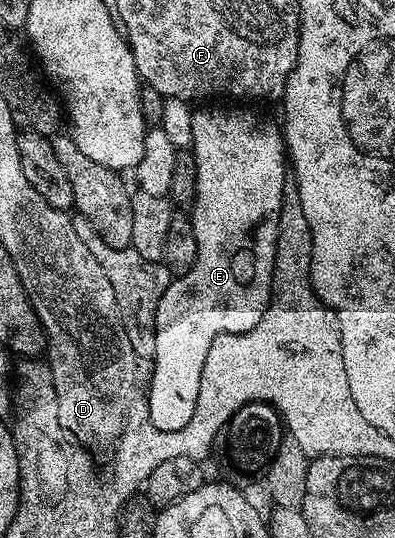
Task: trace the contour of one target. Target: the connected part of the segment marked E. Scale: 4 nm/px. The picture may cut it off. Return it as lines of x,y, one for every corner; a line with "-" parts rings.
194,110
192,116
192,140
194,159
196,160
196,196
194,204
189,211
190,223
196,232
196,244
198,245
198,255
192,264
192,268
187,274
177,275
160,296
160,304
156,308
156,352
152,359
154,371
150,374
150,399
146,406
148,417
157,430
172,431
183,430
192,418
192,412
196,408
198,392
202,387
202,372
204,370
204,360
208,356
208,348
212,346
212,340
220,334
229,334
239,329
238,322
242,324
253,324
262,318
262,313
266,311
266,306
270,302
270,289
274,279
274,257
278,247
278,225
280,224
280,208
282,207
282,193
284,192
284,180
288,176
288,151
284,141
283,131
277,121
269,122
266,118
261,118
258,114
253,114
250,110

